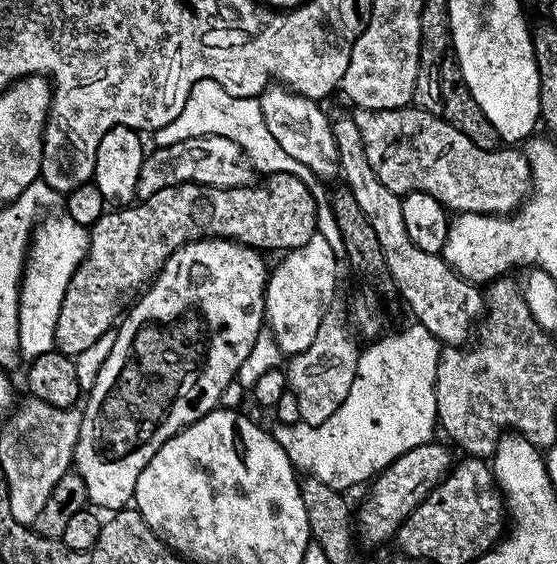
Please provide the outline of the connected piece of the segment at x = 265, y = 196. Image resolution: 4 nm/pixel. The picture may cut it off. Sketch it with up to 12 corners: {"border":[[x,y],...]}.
{"border":[[177,184],[104,211],[56,318],[77,358],[177,248],[319,231],[311,185]]}

